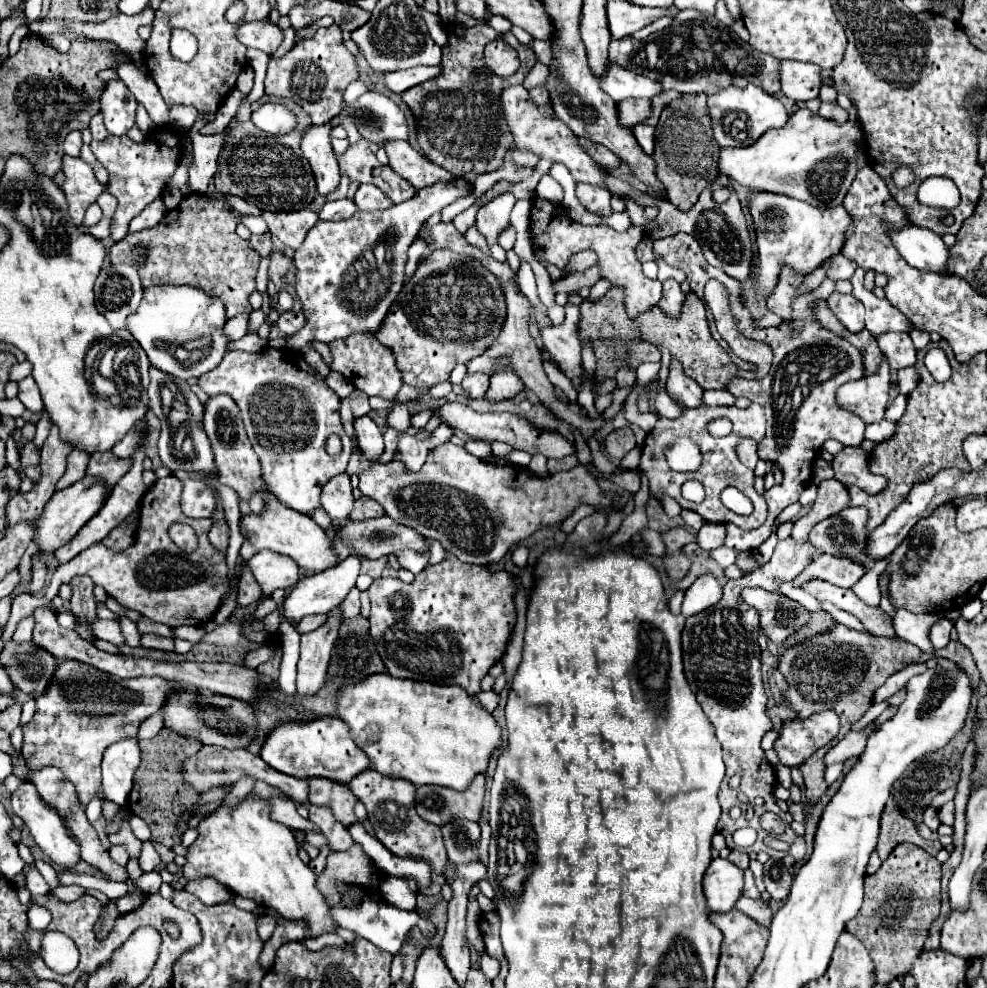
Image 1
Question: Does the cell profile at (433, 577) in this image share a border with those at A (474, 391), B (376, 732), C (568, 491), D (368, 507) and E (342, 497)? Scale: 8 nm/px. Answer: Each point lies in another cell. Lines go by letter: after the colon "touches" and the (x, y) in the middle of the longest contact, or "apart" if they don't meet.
A: apart
B: touches (431, 682)
C: touches (465, 561)
D: apart
E: apart

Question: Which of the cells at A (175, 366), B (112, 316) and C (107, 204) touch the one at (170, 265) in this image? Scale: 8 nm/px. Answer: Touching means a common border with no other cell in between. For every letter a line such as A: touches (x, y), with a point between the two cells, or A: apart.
A: touches (194, 287)
B: touches (133, 267)
C: apart

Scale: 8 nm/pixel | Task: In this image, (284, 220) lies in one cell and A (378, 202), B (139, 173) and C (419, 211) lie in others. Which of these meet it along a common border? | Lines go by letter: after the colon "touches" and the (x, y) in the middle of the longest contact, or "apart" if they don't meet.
A: apart
B: apart
C: touches (306, 233)

